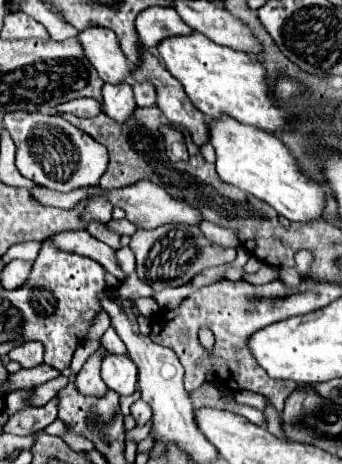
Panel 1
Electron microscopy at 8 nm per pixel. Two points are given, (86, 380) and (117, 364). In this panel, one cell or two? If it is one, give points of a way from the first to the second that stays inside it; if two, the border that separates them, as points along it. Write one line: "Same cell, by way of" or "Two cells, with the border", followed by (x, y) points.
Two cells, with the border (104, 356), (104, 359), (101, 363), (100, 376), (101, 379), (103, 379), (103, 381), (105, 382), (105, 385), (108, 387), (108, 390)

